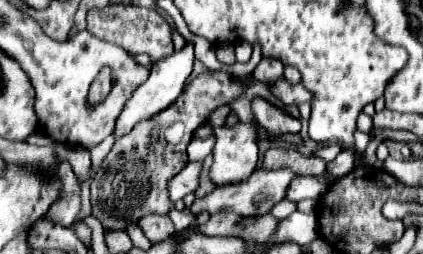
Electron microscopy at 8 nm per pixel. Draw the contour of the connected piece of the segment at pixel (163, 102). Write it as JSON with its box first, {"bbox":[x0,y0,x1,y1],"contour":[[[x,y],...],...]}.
{"bbox":[114,42,194,140],"contour":[[[188,42],[184,50],[174,52],[172,56],[168,56],[168,58],[164,58],[164,60],[152,64],[150,78],[148,78],[142,86],[138,86],[138,88],[132,92],[130,100],[124,104],[124,110],[122,110],[122,114],[118,116],[116,126],[114,126],[114,140],[120,140],[120,138],[122,138],[124,134],[128,134],[138,122],[150,120],[150,118],[156,116],[158,112],[162,112],[162,110],[166,110],[168,106],[172,106],[172,102],[174,102],[174,100],[182,94],[182,90],[184,90],[184,82],[186,82],[186,78],[188,78],[190,72],[192,72],[192,62],[194,62],[194,46],[192,46],[192,42]]]}

